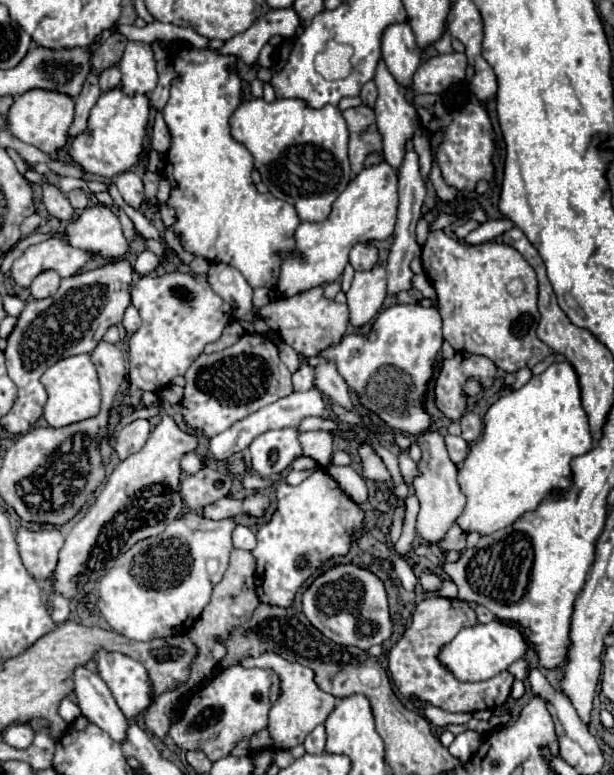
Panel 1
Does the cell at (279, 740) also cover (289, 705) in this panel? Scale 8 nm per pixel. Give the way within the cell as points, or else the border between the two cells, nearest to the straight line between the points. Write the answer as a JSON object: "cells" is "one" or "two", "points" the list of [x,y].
{"cells":"one","points":[[284,723]]}

